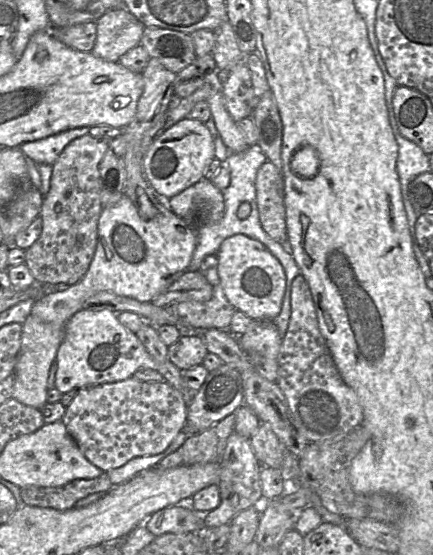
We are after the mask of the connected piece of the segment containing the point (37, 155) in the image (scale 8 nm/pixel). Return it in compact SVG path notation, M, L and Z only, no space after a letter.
M89 127L63 131L43 139L21 144L18 149L37 165L53 165L64 148L73 140L89 135Z

